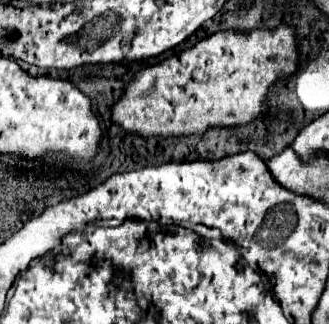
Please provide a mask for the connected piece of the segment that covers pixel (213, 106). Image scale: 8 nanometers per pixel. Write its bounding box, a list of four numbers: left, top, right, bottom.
[112,24,298,138]

